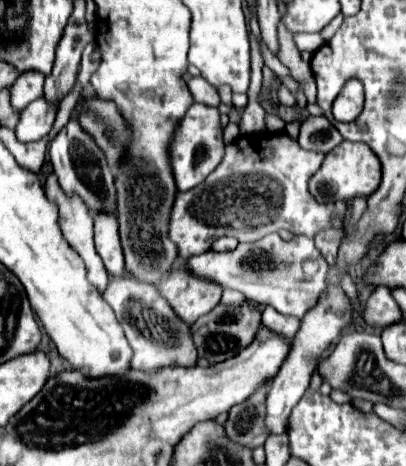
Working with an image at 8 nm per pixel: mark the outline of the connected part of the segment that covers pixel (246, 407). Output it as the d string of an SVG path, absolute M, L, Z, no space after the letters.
M270 382L260 386L248 400L236 404L226 420L226 432L232 440L246 444L248 448L262 446L270 436L266 428L266 396Z

